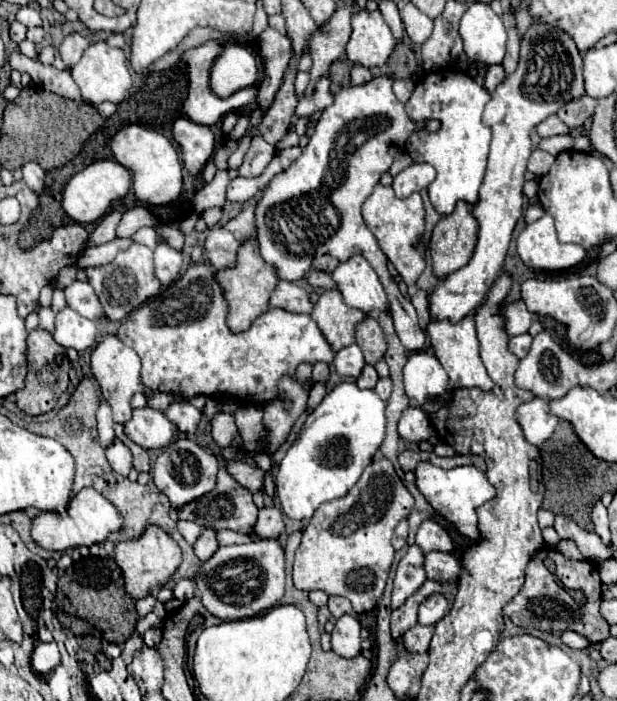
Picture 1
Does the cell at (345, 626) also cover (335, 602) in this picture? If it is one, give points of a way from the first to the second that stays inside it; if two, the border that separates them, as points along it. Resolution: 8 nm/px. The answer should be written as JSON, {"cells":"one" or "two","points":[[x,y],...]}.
{"cells":"two","points":[[335,620],[338,620],[340,617],[342,617],[342,615],[354,614]]}

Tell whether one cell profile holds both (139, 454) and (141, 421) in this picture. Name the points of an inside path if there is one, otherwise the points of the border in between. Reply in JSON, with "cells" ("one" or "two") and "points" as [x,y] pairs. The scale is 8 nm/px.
{"cells":"two","points":[[123,426],[125,434],[128,436],[128,439],[131,439],[134,443],[140,445],[140,447],[143,447],[144,449],[147,449],[151,452]]}

